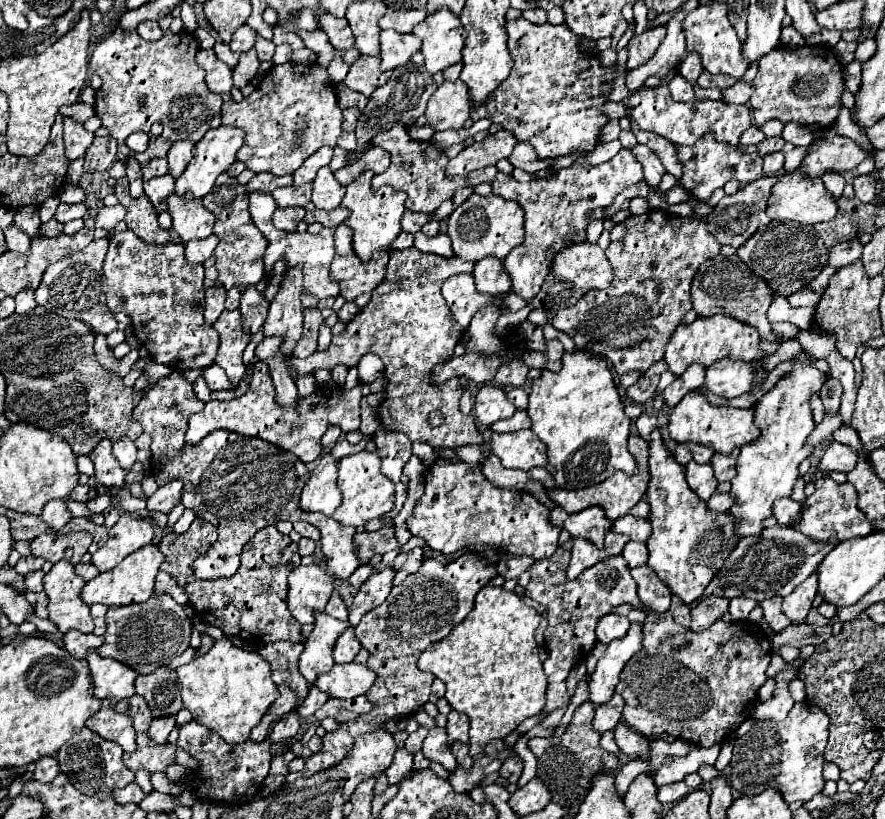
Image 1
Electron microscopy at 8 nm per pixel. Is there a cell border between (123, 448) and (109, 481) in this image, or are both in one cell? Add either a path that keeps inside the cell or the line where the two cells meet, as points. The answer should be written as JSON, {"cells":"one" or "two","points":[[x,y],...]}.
{"cells":"two","points":[[113,442],[113,454],[117,457],[118,463],[120,463],[120,465],[123,468],[125,468],[125,470],[127,470],[127,472]]}

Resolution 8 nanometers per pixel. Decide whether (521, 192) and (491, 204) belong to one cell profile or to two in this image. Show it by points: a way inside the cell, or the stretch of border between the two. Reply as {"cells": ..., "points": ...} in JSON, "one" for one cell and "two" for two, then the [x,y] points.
{"cells":"two","points":[[491,194],[519,203],[525,213],[524,242],[513,251],[510,251],[510,254],[503,260]]}

